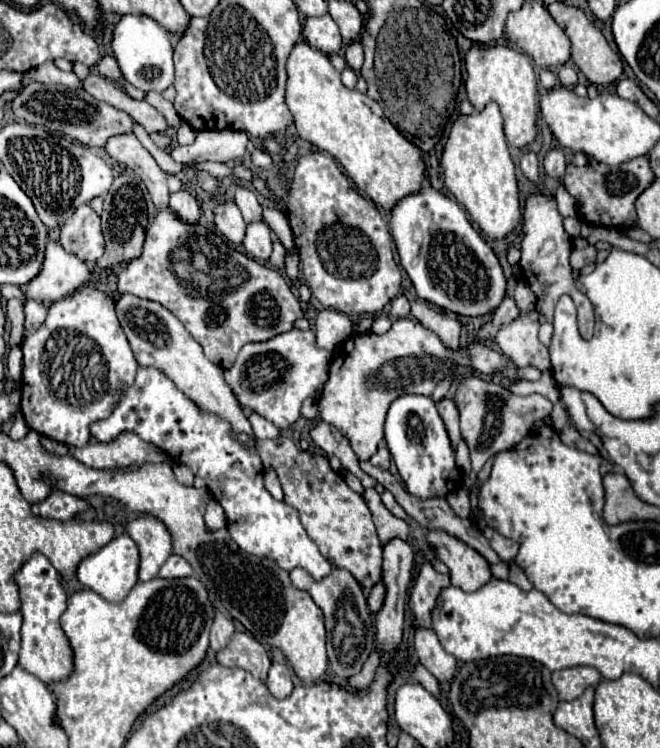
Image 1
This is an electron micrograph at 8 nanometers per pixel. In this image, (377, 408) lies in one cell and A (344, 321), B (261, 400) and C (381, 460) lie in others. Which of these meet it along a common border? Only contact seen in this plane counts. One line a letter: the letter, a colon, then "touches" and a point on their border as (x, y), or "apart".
A: touches (345, 343)
B: touches (325, 382)
C: touches (376, 450)

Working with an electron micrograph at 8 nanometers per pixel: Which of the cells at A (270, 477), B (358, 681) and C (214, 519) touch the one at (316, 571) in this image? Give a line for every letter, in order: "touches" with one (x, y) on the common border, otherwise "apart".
A: touches (267, 489)
B: apart
C: touches (221, 508)

